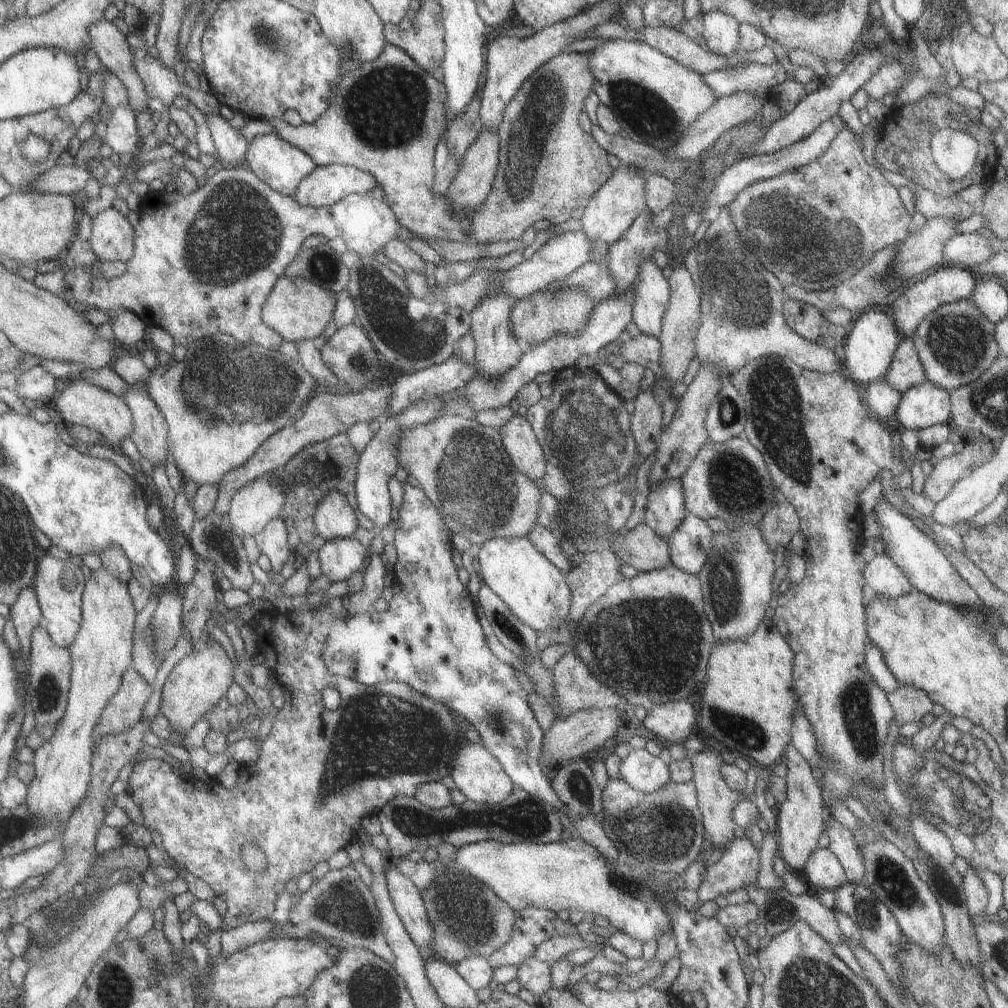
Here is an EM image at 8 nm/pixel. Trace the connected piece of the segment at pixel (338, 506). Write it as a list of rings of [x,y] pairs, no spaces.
[[[336,489],[326,495],[318,505],[315,519],[318,533],[326,539],[326,542],[356,537],[360,530],[354,506],[349,503],[346,494]]]

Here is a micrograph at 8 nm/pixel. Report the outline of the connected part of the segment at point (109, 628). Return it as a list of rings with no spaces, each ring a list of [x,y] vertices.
[[[102,566],[92,572],[84,602],[85,622],[77,641],[69,648],[75,664],[69,707],[56,734],[34,752],[37,775],[29,786],[26,804],[32,814],[48,825],[55,821],[67,825],[89,796],[96,758],[94,731],[104,709],[122,688],[125,674],[133,667],[132,650],[139,610],[130,585]]]

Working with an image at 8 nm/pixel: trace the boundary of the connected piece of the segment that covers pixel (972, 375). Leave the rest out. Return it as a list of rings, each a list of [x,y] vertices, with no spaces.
[[[968,299],[939,306],[929,312],[912,334],[926,381],[949,392],[975,381],[1000,355],[994,327],[995,323],[984,317],[981,310]]]

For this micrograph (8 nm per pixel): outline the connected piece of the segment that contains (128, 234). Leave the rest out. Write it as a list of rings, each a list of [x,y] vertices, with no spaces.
[[[112,207],[94,217],[91,241],[94,252],[105,261],[134,258],[137,229],[120,210]]]

